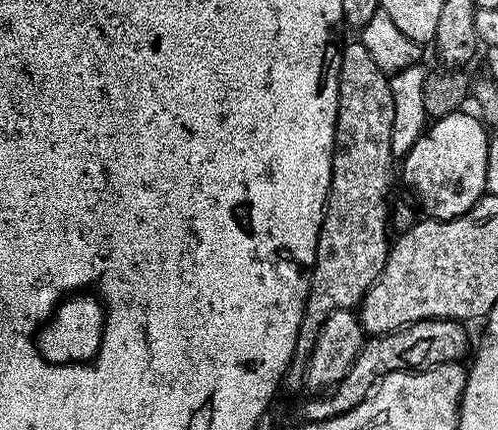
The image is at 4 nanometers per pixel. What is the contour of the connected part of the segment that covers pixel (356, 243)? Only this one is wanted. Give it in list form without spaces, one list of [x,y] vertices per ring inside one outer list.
[[[360,40],[345,45],[340,52],[338,72],[338,116],[336,117],[336,147],[332,149],[332,179],[324,219],[316,245],[316,262],[308,279],[308,298],[304,302],[304,319],[298,332],[296,351],[288,368],[286,382],[296,386],[305,381],[308,357],[316,343],[318,332],[335,310],[352,310],[363,302],[366,292],[382,272],[390,249],[390,201],[388,189],[392,186],[392,129],[394,128],[394,96],[389,75],[384,73]]]

